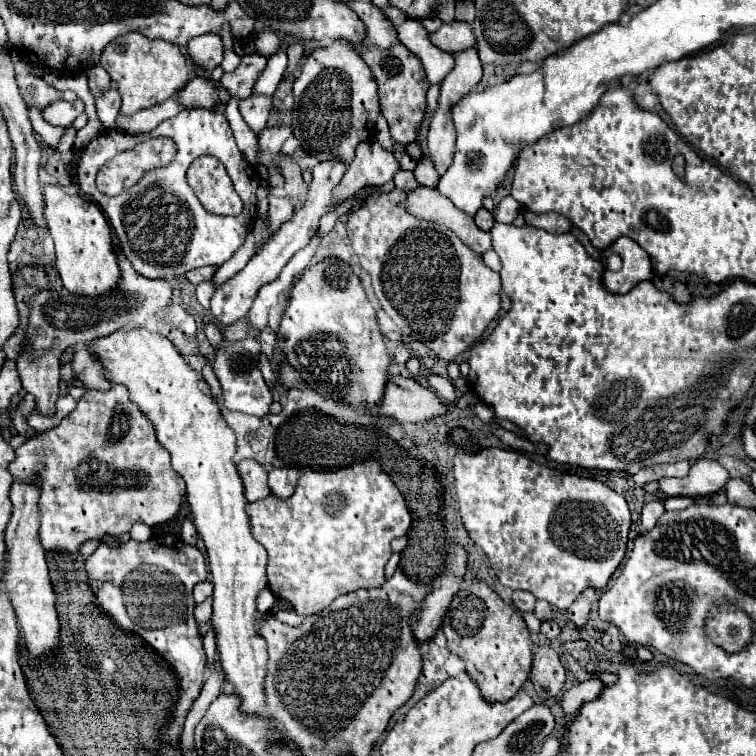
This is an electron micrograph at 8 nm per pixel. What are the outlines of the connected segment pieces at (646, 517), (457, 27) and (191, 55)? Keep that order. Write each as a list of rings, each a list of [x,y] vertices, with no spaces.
[[[651,500],[643,506],[641,510],[641,526],[643,530],[651,530],[657,526],[659,518],[665,514],[665,506],[663,506],[663,500]]]
[[[451,22],[451,24],[443,24],[437,32],[433,32],[431,42],[437,48],[455,54],[475,48],[475,34],[469,22]]]
[[[205,34],[191,40],[187,46],[187,60],[193,68],[203,72],[213,70],[223,60],[223,42],[217,34]]]

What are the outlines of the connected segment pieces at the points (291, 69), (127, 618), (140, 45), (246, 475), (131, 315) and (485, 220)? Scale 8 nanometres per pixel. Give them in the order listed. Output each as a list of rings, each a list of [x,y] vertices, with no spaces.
[[[301,42],[289,44],[289,48],[287,48],[287,58],[289,58],[289,64],[287,64],[287,70],[285,70],[285,74],[283,74],[283,80],[289,80],[291,76],[295,76],[295,74],[301,70],[303,44],[301,44]]]
[[[153,536],[147,542],[129,540],[119,548],[99,542],[97,550],[85,560],[85,572],[97,606],[113,618],[121,630],[139,634],[175,668],[181,686],[179,702],[171,726],[163,728],[161,736],[177,744],[191,702],[203,686],[203,668],[207,666],[199,626],[193,618],[193,586],[207,580],[203,554],[197,546],[175,540],[173,536]]]
[[[133,30],[115,38],[111,42],[111,48],[115,48],[115,52],[101,54],[99,64],[107,70],[111,80],[117,82],[119,86],[119,94],[123,98],[123,104],[121,104],[123,116],[133,116],[139,110],[145,110],[149,106],[155,106],[171,98],[189,80],[189,68],[181,48],[175,48],[173,44],[165,40],[157,40],[157,38],[149,40],[147,36]]]
[[[241,460],[237,464],[239,474],[243,476],[245,498],[247,502],[255,502],[269,496],[269,484],[267,484],[267,470],[257,460]]]
[[[122,252],[117,253],[121,270],[119,290],[103,294],[103,298],[87,298],[69,294],[67,300],[61,298],[57,290],[39,290],[29,306],[29,326],[23,342],[23,352],[17,356],[17,370],[23,388],[35,396],[39,412],[49,414],[55,410],[55,400],[59,398],[59,358],[67,348],[79,348],[95,342],[95,338],[107,336],[115,330],[131,330],[145,326],[147,318],[157,314],[161,308],[169,306],[173,288],[167,280],[149,280],[133,270],[131,262]]]
[[[481,208],[481,210],[475,214],[475,224],[477,224],[481,230],[485,230],[485,232],[489,232],[489,230],[491,230],[493,222],[495,222],[493,214],[491,214],[491,212],[487,212],[485,208]]]

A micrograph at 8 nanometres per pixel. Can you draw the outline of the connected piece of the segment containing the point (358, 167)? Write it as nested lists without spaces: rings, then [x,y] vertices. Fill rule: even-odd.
[[[379,140],[359,142],[355,150],[355,158],[349,164],[341,184],[333,190],[333,202],[341,204],[343,198],[349,198],[363,186],[383,186],[391,182],[399,164],[389,150],[379,146]]]

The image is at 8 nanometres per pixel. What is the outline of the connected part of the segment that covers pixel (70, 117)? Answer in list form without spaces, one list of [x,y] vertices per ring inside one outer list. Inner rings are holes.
[[[57,100],[53,102],[45,112],[43,118],[53,124],[53,126],[71,126],[71,122],[83,112],[83,100],[75,100],[75,102],[65,102],[65,100]]]

